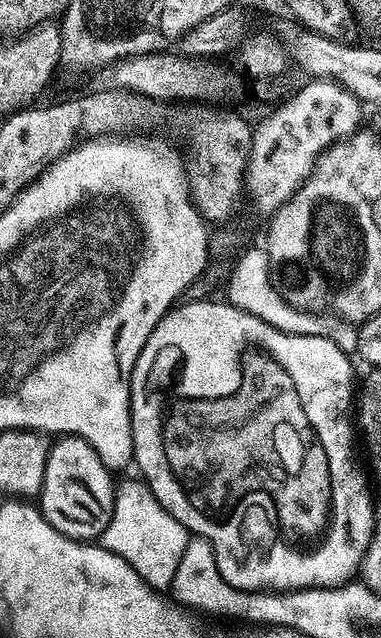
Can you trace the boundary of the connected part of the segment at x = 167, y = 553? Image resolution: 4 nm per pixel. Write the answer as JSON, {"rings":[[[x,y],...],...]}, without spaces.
{"rings":[[[125,479],[122,483],[120,480],[116,484],[111,521],[99,537],[100,546],[123,557],[136,571],[172,572],[179,569],[179,557],[183,557],[183,549],[187,549],[190,532],[175,516],[167,513],[167,509],[163,509],[148,483],[137,479]]]}

